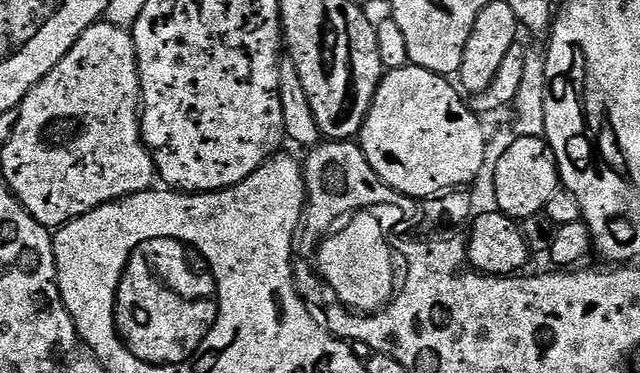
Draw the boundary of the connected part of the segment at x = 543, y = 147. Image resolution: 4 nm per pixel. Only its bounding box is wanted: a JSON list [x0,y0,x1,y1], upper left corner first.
[492,136,561,223]

